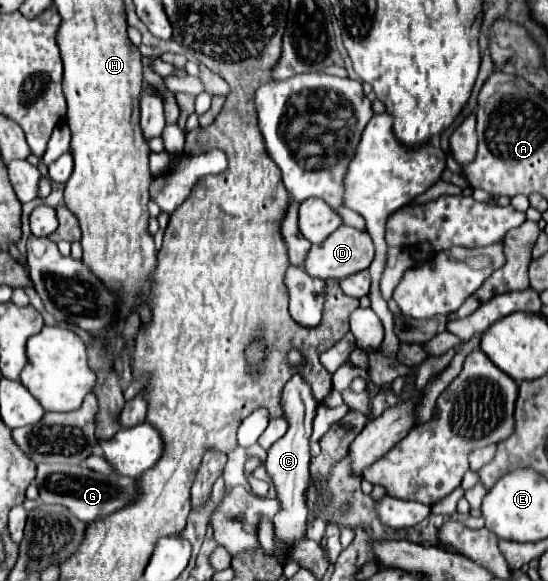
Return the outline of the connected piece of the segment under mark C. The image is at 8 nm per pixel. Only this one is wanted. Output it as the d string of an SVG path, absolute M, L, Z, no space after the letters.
M293 375L283 387L281 405L283 405L283 417L289 423L289 431L277 443L271 445L263 467L275 485L275 495L279 501L279 511L273 517L273 525L275 525L273 555L279 561L279 565L285 565L289 561L291 547L295 547L305 537L305 531L307 531L307 515L309 515L307 489L309 489L309 459L311 459L309 437L313 431L313 419L317 415L319 401L313 397L311 385L301 375Z

